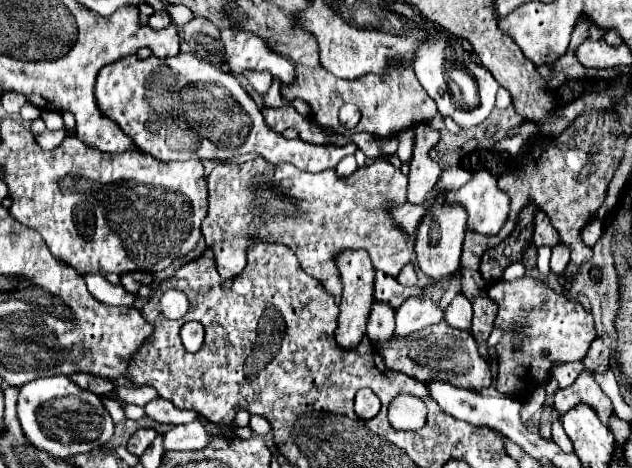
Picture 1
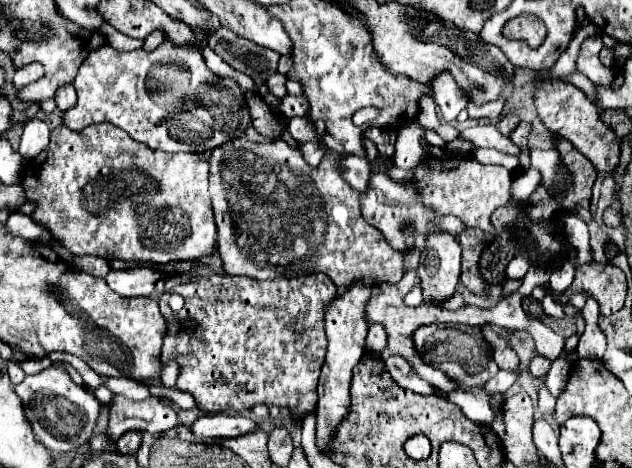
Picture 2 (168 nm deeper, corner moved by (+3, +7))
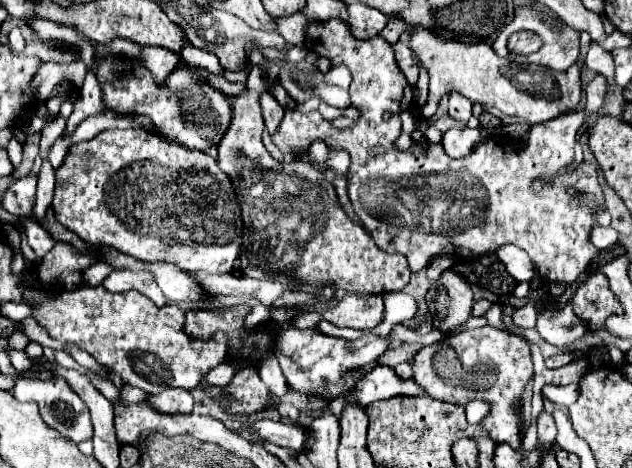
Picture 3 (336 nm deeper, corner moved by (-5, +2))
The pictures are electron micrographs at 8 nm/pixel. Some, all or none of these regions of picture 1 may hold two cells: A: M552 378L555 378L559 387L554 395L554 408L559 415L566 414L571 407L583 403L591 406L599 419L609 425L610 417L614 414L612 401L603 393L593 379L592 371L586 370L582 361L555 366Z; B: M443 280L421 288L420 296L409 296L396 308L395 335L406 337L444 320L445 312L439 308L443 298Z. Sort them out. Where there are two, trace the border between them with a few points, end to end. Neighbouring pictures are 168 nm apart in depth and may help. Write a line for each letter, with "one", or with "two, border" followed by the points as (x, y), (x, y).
A: two, border (584, 368), (568, 386), (559, 390)
B: one

